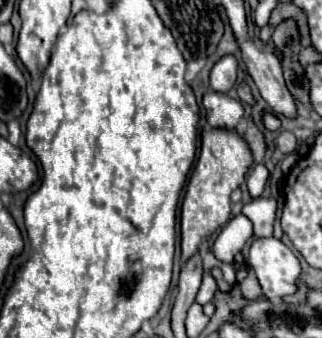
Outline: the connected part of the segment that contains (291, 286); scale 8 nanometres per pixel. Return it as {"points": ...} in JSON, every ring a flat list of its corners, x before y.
{"points":[[275,237,255,239,249,247,247,261,255,269,267,299,283,299,297,291,301,263,283,241]]}

